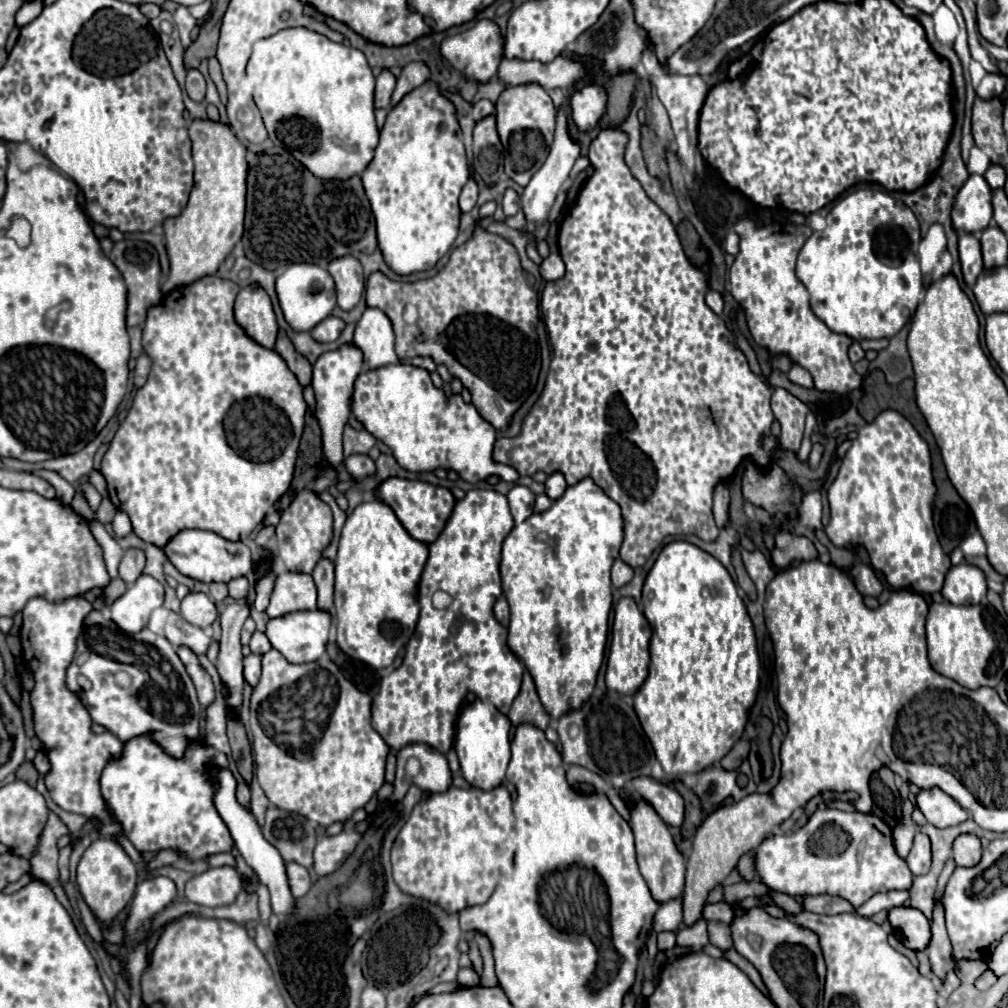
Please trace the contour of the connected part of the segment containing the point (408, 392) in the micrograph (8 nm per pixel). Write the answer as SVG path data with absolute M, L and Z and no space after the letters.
M396 363L378 369L370 369L358 375L354 383L354 397L352 397L352 411L360 423L382 443L386 443L398 465L412 473L432 473L436 469L456 471L464 481L478 483L490 475L500 475L508 483L516 483L520 475L512 467L496 463L492 457L496 429L478 413L472 403L466 403L462 395L446 395L442 389L434 387L430 373L426 369L414 367L410 363Z

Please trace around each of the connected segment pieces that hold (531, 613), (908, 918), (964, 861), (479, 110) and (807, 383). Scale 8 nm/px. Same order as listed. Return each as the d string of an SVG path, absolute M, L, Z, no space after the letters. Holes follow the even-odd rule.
M584 477L576 485L570 485L548 511L530 515L524 523L516 525L504 541L500 575L510 605L508 647L526 665L538 697L554 721L566 713L582 709L596 687L598 671L604 661L608 617L612 609L610 567L618 559L622 541L624 517L620 505L612 501L592 477ZM540 533L546 533L548 539L538 539Z
M894 907L888 911L888 923L898 931L902 943L914 951L922 951L930 939L928 919L914 907Z
M964 833L958 835L954 841L954 861L960 867L974 867L980 861L982 849L980 849L980 839L976 835Z
M480 99L478 103L474 103L474 119L476 119L476 121L480 121L480 119L492 115L492 113L494 113L494 103L492 103L492 101Z
M792 365L792 369L788 371L788 379L792 383L798 383L802 387L812 387L812 377L808 375L808 371L804 371L800 365Z

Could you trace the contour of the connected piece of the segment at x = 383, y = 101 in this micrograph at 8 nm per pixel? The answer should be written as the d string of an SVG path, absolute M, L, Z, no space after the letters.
M382 69L382 73L376 77L376 99L374 99L376 107L390 109L390 97L394 85L396 85L396 77L388 69Z

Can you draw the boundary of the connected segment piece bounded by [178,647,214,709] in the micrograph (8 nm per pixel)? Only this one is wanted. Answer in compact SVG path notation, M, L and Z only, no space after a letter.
M180 647L180 649L178 649L178 657L182 659L182 663L184 663L188 675L192 677L192 681L194 681L194 685L196 685L196 693L198 693L198 699L200 699L202 709L206 709L206 705L214 699L214 685L212 685L210 677L208 677L206 671L200 667L198 657L196 657L192 651L188 651L186 647Z

